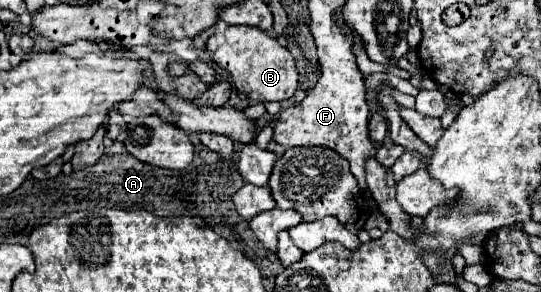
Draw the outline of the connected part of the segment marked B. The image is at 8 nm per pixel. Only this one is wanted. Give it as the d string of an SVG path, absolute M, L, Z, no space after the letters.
M228 26L222 36L210 36L206 50L214 64L224 68L238 94L244 94L256 104L264 102L282 102L294 96L298 88L298 70L294 64L292 54L278 44L276 38L260 32L258 28L246 26Z

